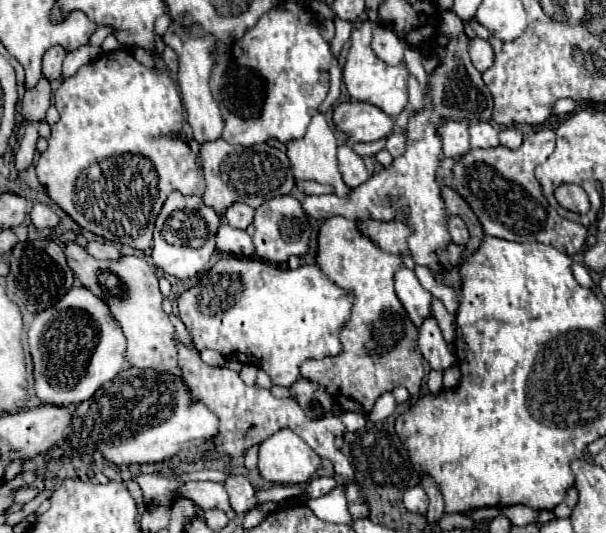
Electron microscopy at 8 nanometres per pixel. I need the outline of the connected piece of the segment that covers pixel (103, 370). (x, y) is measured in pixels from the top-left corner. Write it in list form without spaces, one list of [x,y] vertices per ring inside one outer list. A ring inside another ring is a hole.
[[[72,288],[56,306],[40,312],[28,330],[34,362],[34,394],[42,404],[74,406],[90,398],[124,366],[126,340],[108,306],[88,288]]]

